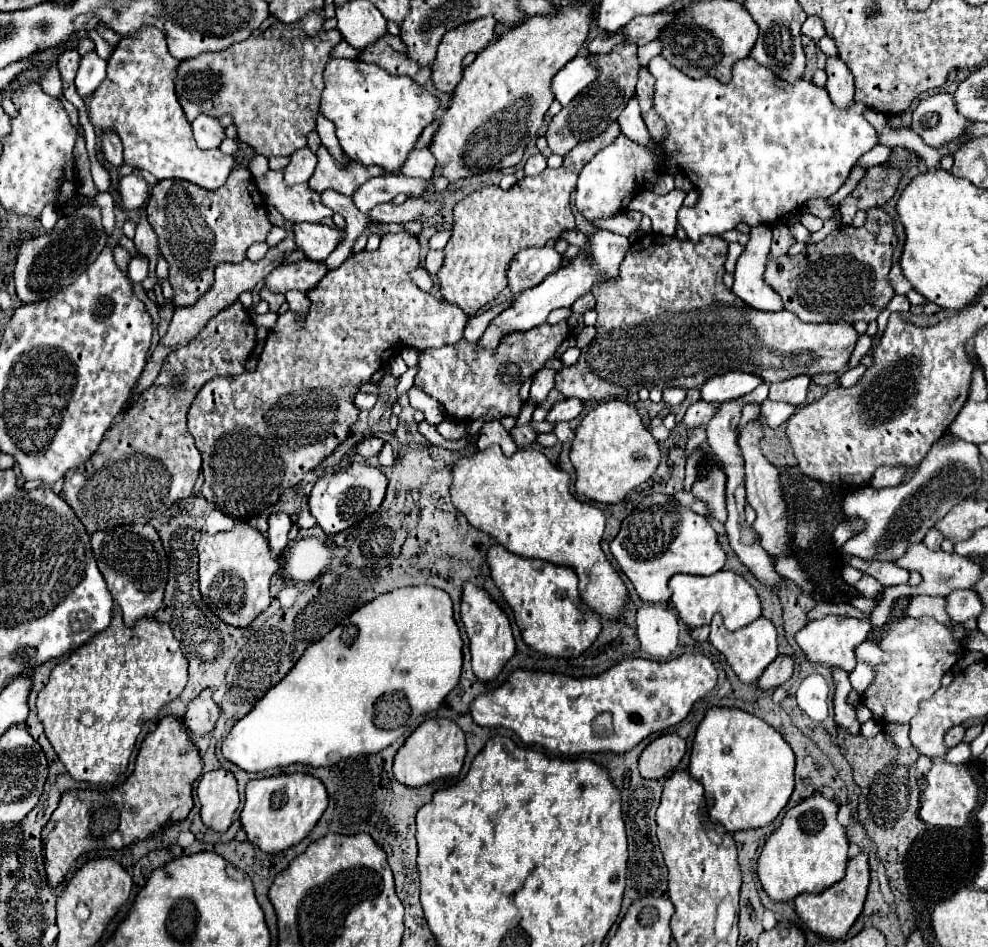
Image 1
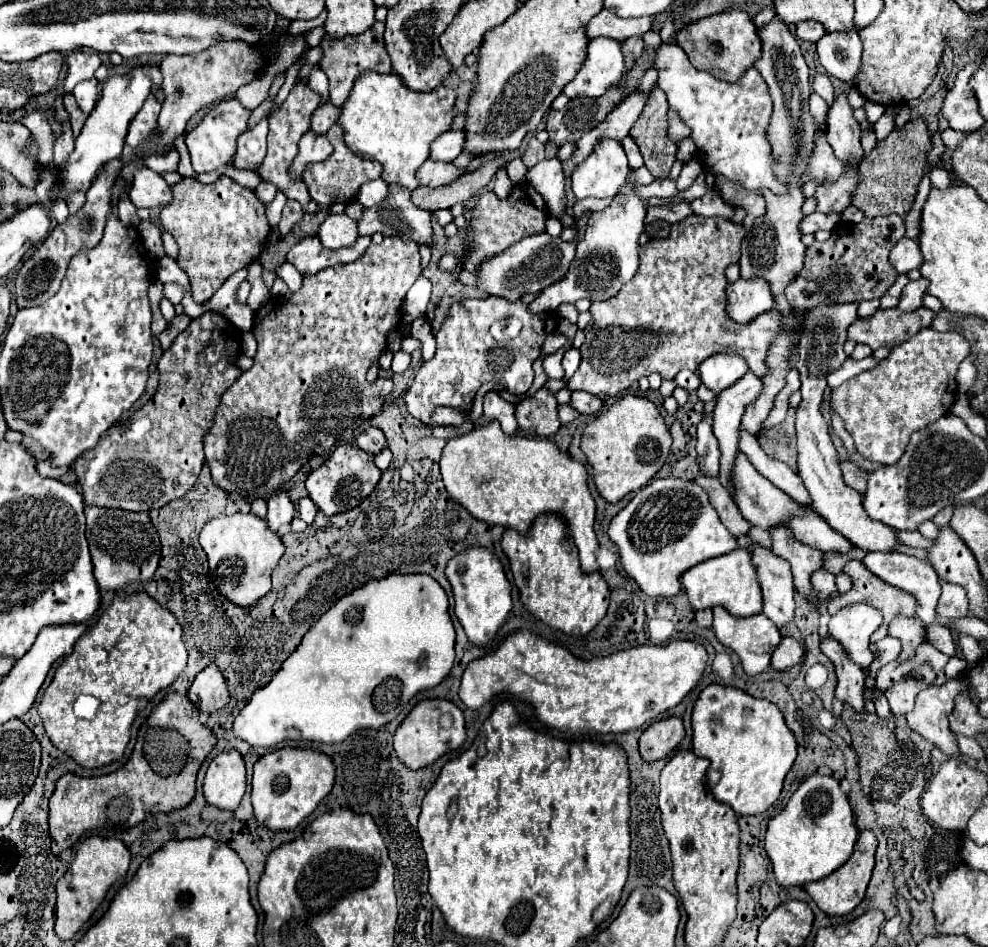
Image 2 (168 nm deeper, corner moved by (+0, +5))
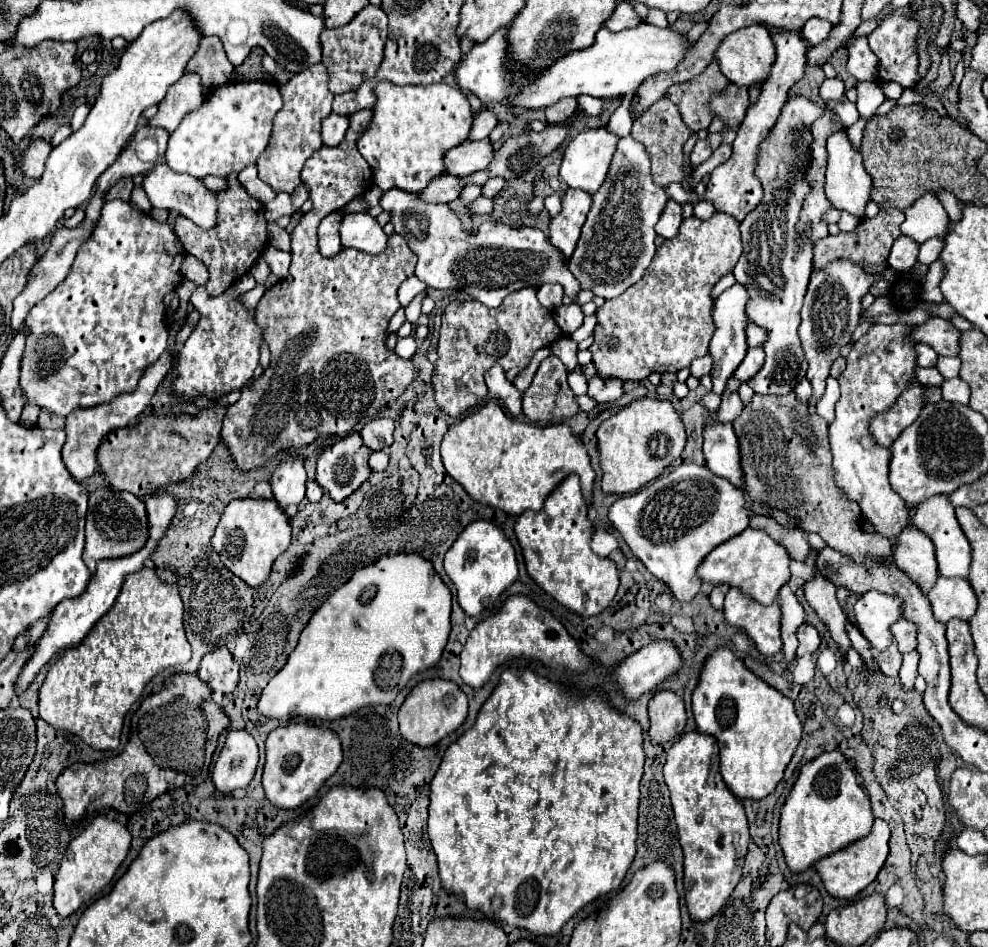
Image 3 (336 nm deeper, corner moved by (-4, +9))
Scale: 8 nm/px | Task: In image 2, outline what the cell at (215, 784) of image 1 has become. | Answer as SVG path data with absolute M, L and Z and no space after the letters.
M225 751L213 757L203 779L203 791L209 805L235 811L245 793L245 763L237 751Z

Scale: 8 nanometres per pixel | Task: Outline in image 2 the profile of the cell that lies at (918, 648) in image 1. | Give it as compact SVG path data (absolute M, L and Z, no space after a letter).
M897 615L889 623L889 635L897 637L903 645L901 655L897 657L899 663L911 661L915 657L915 649L925 643L925 627L919 617L907 617L907 615Z

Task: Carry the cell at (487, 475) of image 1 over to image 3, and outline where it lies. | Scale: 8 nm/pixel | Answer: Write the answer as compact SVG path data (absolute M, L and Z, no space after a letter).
M495 399L449 425L441 441L441 459L447 473L461 483L473 499L509 515L521 515L527 509L539 511L547 495L569 473L581 477L583 495L587 503L591 503L595 471L591 469L585 445L573 435L571 427L567 423L535 425L511 419Z

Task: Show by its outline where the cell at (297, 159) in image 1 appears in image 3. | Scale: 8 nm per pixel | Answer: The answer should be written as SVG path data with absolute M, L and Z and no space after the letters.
M331 113L331 115L323 121L321 135L323 135L323 143L325 143L325 145L335 147L337 143L341 143L341 139L345 137L347 127L349 127L347 119L349 119L349 117L345 117L345 115L335 115L335 113Z

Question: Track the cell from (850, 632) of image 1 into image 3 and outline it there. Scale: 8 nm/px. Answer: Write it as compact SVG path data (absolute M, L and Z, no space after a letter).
M869 591L855 603L857 627L873 649L883 651L891 645L891 625L903 617L901 599L879 591Z

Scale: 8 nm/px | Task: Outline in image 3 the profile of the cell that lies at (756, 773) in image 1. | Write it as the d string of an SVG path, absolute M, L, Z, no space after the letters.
M717 647L707 655L699 673L699 683L693 689L693 715L697 721L697 731L717 739L721 749L723 781L739 799L763 799L775 791L777 783L783 779L783 771L791 761L791 755L801 741L801 721L791 699L751 673L729 647Z

